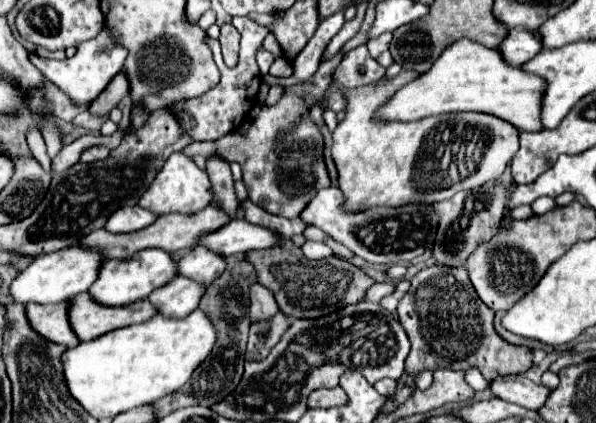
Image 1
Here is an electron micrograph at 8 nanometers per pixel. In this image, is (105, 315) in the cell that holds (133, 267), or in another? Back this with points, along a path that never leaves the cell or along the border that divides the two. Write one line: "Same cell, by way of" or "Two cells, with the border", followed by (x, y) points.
Two cells, with the border (88, 292), (89, 295), (98, 304), (101, 304), (102, 306), (128, 306), (128, 304), (133, 304), (138, 300), (147, 299)

